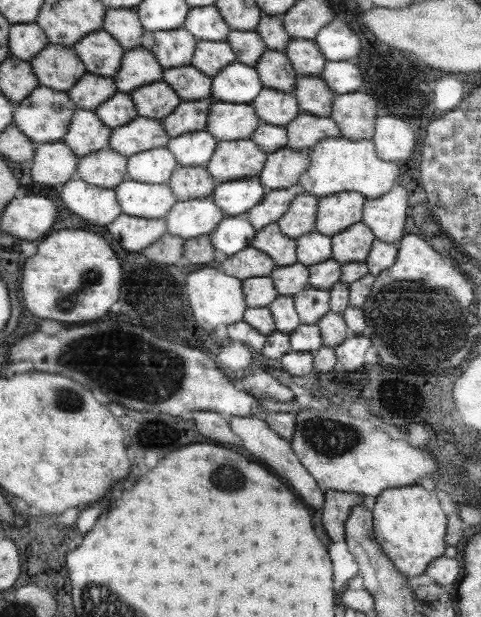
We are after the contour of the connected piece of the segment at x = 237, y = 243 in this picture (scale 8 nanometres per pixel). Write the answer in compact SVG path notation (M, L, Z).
M245 215L224 217L210 234L211 244L214 249L222 251L227 256L232 256L250 247L256 232Z

